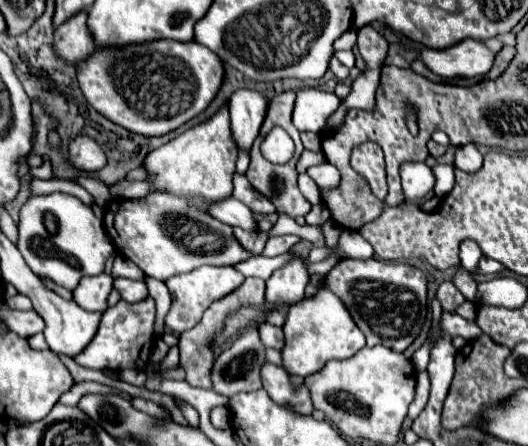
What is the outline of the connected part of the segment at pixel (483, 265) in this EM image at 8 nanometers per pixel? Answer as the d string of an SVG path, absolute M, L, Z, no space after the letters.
M482 257L480 259L480 275L488 275L488 273L500 273L500 271L506 271L506 267L502 263L496 263L488 257Z

